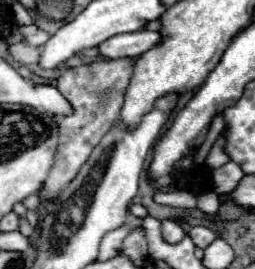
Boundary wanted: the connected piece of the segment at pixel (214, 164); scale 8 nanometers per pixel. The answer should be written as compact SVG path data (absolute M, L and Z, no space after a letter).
M220 134L215 143L213 144L205 160L205 164L209 168L215 169L230 161L229 156L225 154L224 151L225 144L226 144L225 138L222 134Z

